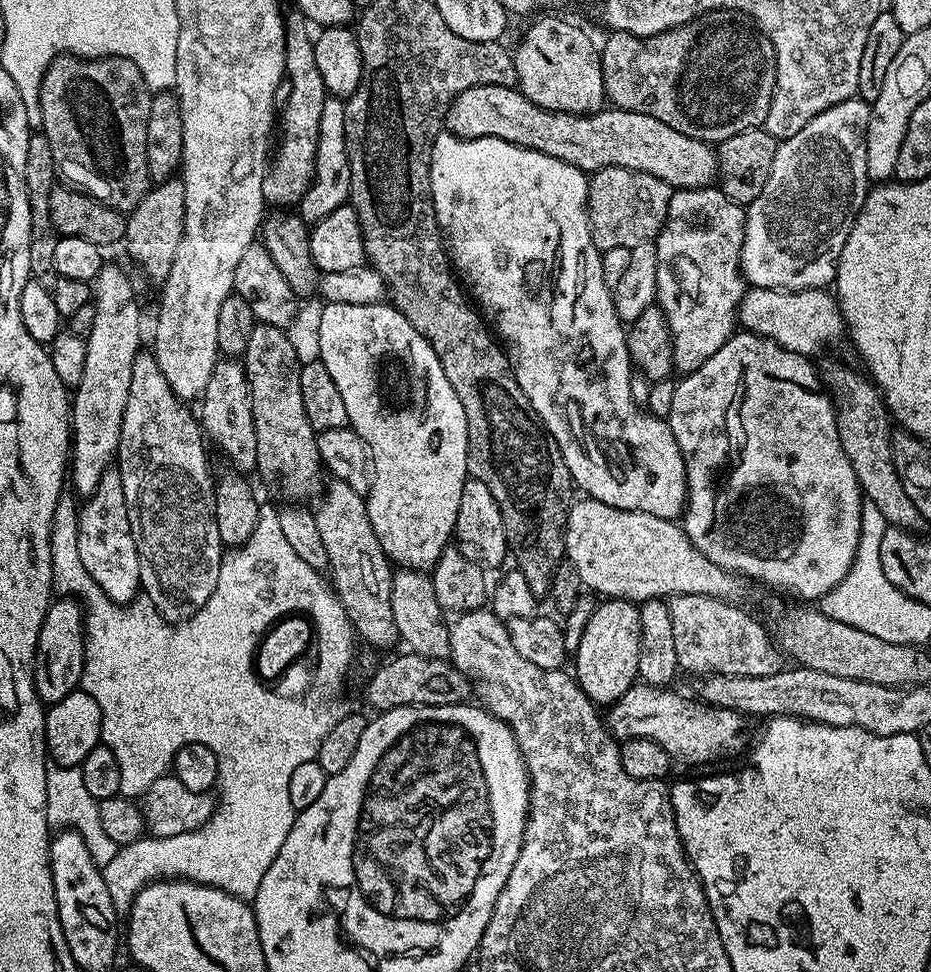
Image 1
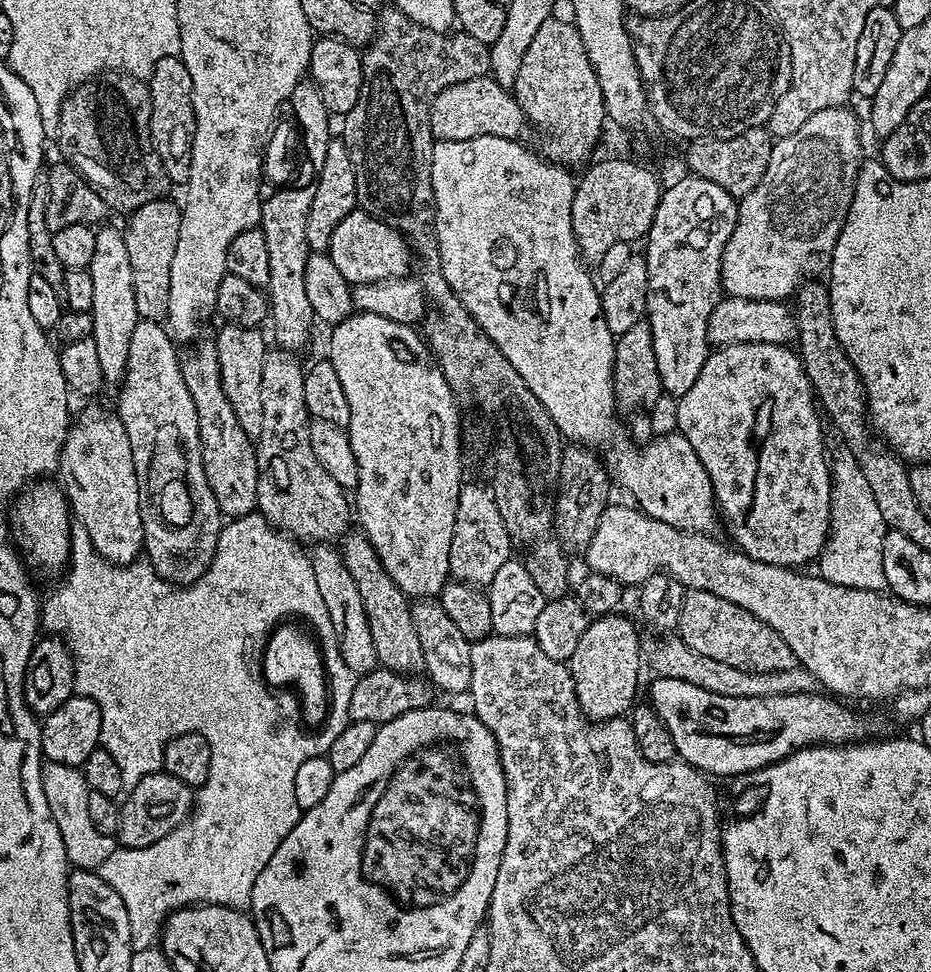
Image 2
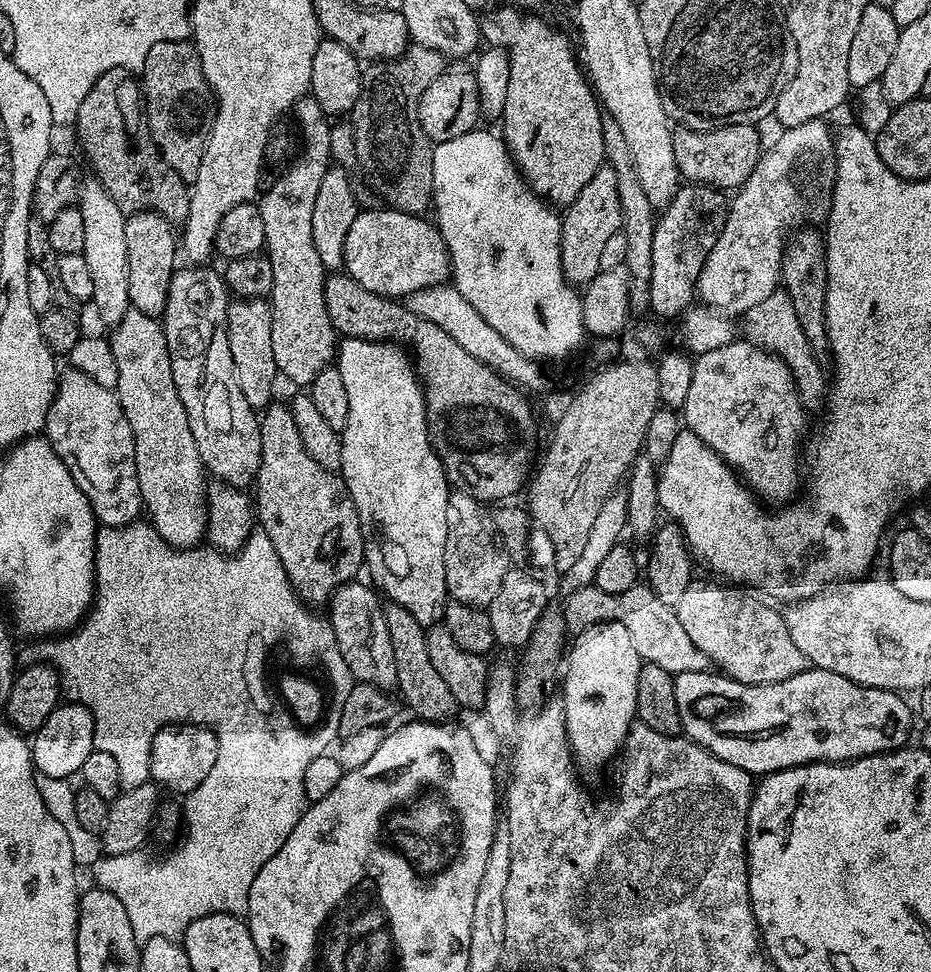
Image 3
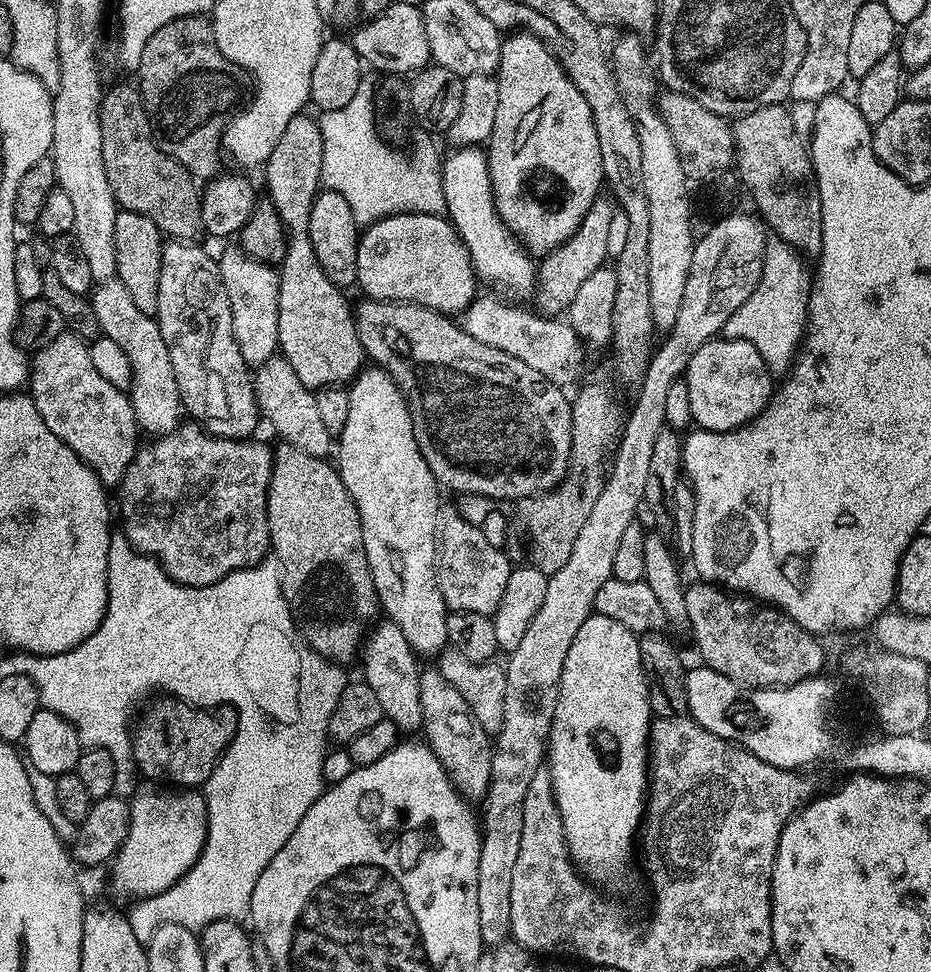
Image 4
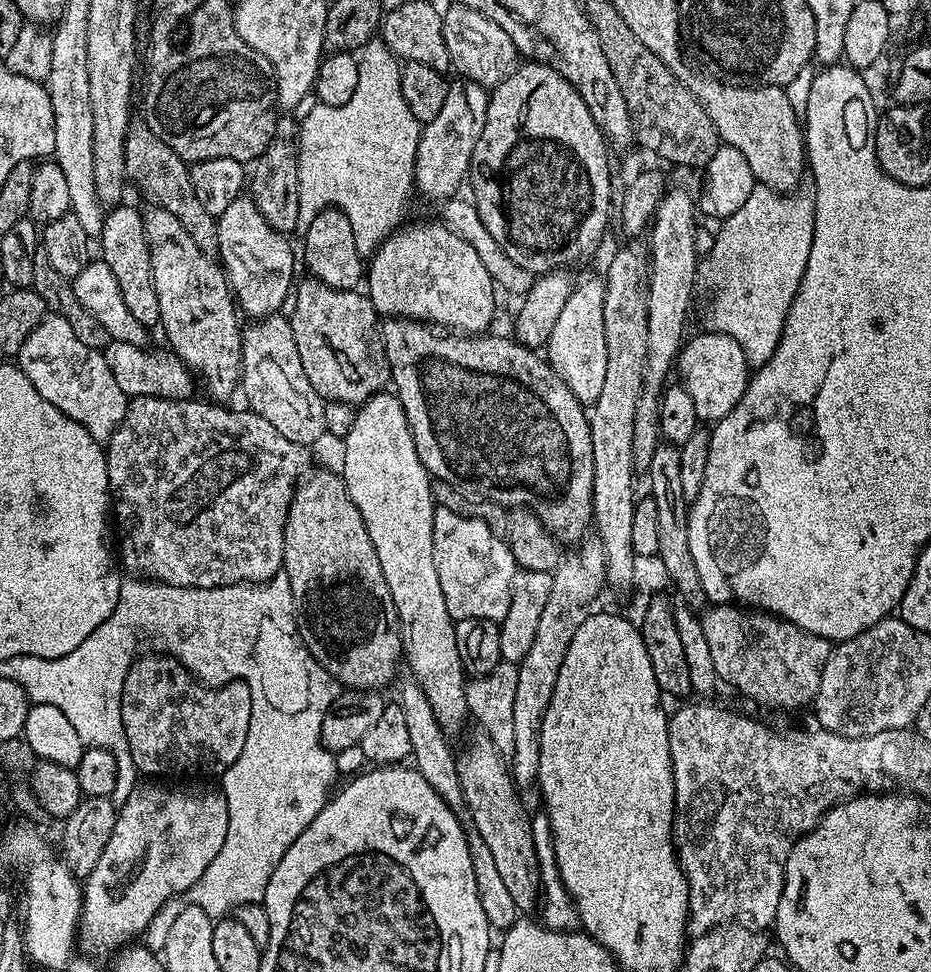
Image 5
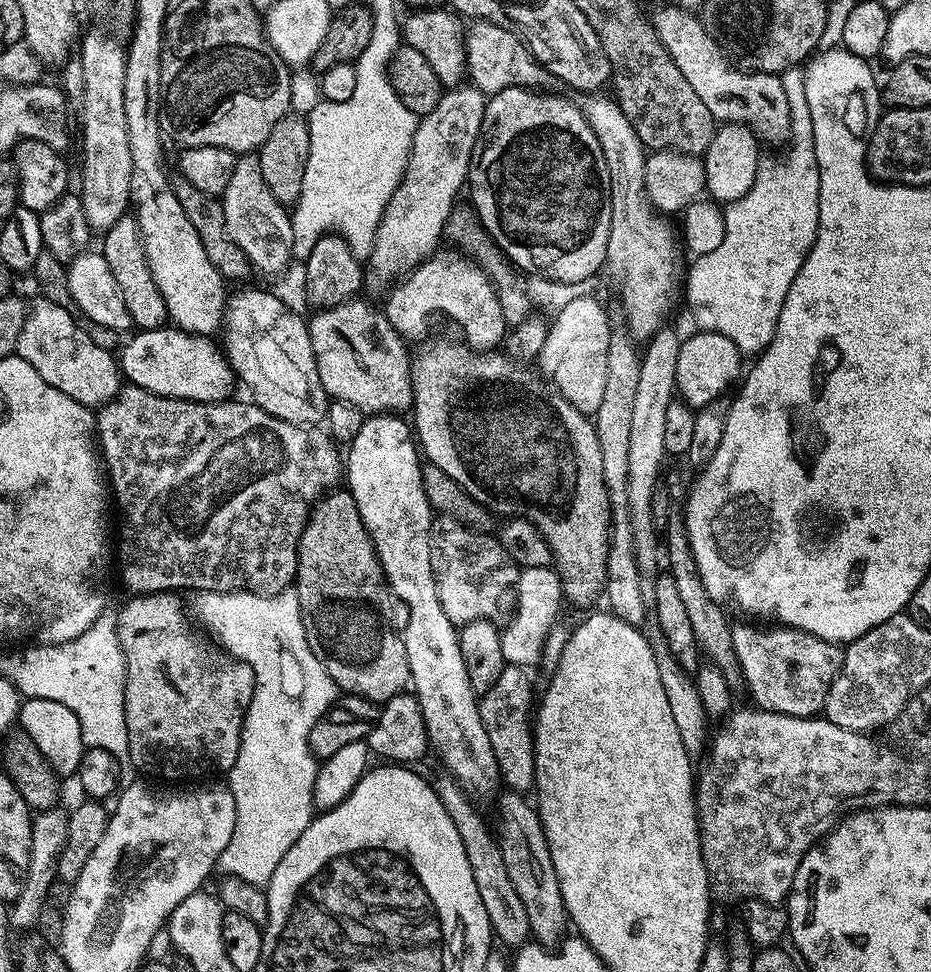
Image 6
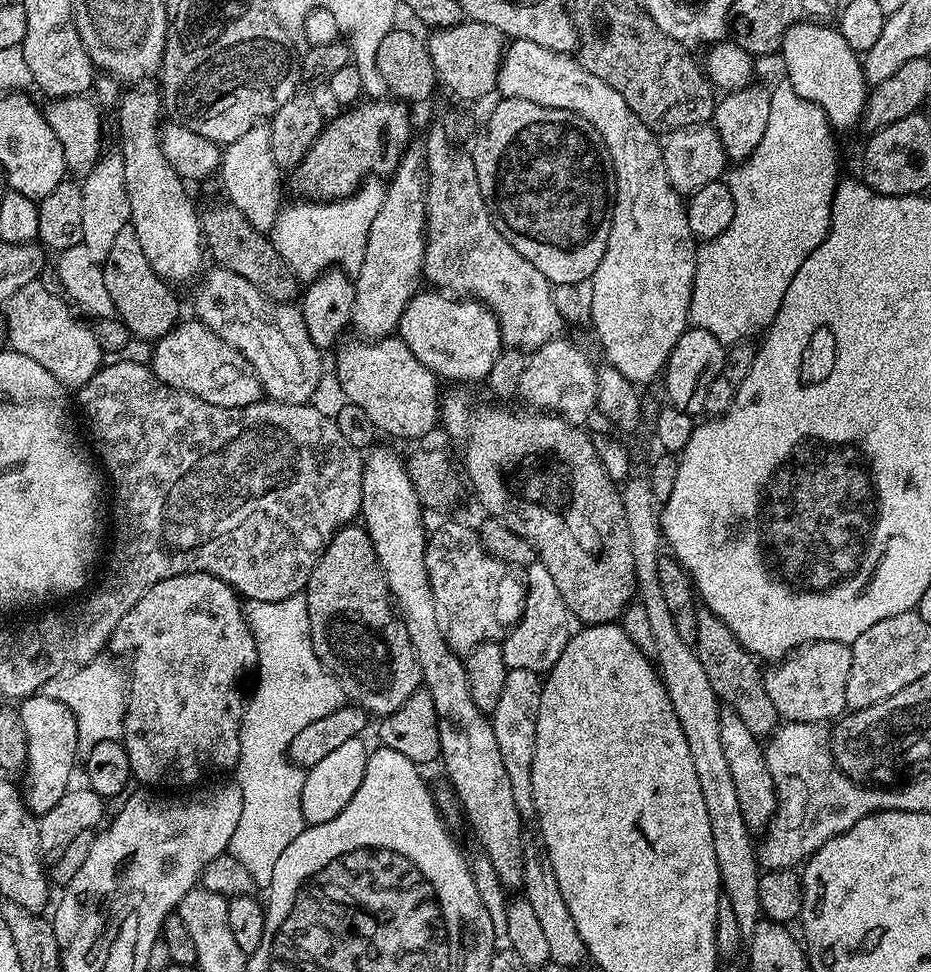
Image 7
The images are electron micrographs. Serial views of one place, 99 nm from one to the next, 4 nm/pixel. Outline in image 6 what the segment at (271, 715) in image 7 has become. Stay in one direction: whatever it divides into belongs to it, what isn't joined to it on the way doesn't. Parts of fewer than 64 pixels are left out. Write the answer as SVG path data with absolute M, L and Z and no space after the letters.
M294 590L279 592L273 596L255 596L252 592L222 592L211 597L212 609L204 620L224 642L229 655L247 662L254 670L256 685L254 698L244 719L238 758L232 771L227 773L226 787L234 794L236 825L226 850L222 850L219 867L230 876L237 876L251 884L266 886L278 870L278 862L286 858L286 850L298 842L314 819L312 791L318 761L308 750L308 735L314 730L314 722L327 714L338 699L334 678L322 666L322 662L310 650L306 642L306 630L302 626L302 614L298 594Z

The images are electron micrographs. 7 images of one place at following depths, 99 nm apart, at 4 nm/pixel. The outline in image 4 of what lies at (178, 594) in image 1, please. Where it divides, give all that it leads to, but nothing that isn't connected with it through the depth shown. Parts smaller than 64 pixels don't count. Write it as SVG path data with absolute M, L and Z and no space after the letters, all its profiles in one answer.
M115 278L97 283L90 293L90 299L101 333L118 342L132 367L130 399L137 429L141 433L149 432L149 437L155 438L179 428L182 423L180 391L178 382L174 382L174 366L170 362L170 350L166 350L166 338L162 338L162 330L155 319L142 314L142 310L134 306L126 286Z

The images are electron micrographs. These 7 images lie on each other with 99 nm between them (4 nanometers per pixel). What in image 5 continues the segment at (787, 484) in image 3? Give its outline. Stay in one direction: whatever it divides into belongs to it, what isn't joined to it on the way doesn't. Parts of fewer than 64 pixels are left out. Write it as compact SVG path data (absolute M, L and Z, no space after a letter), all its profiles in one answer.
M704 330L701 336L690 340L680 350L678 380L684 385L686 394L690 394L690 399L694 401L698 418L702 422L715 422L730 414L734 406L738 406L750 379L748 359L742 346L738 346L734 338L721 332Z

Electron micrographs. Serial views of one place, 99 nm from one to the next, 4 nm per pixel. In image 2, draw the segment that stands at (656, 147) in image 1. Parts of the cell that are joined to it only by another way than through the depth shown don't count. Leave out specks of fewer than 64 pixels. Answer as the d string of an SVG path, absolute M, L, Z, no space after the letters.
M491 75L446 86L430 106L430 130L436 140L462 142L479 136L520 140L524 128L526 129L526 121L522 106L518 106L515 95L509 89L498 86Z

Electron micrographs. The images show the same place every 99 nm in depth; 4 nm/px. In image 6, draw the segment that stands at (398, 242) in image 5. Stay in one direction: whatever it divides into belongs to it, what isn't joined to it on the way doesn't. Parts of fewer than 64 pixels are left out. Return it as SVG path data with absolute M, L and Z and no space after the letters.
M464 258L440 259L425 260L387 293L388 301L382 304L382 311L388 317L390 326L394 326L396 333L405 341L413 342L427 334L431 316L445 316L464 331L462 340L469 348L477 352L499 349L506 335L506 325L502 302L498 302L496 288L488 279L488 273Z

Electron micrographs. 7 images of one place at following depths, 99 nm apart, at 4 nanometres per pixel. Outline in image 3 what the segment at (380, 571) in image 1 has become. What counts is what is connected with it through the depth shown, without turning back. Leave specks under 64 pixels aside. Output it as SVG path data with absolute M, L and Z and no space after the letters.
M388 602L384 604L386 627L390 629L390 642L394 642L394 666L398 692L404 695L413 717L429 722L444 722L449 719L452 711L457 711L458 705L450 686L442 679L442 674L434 670L430 662L430 654L426 651L426 628L402 606Z

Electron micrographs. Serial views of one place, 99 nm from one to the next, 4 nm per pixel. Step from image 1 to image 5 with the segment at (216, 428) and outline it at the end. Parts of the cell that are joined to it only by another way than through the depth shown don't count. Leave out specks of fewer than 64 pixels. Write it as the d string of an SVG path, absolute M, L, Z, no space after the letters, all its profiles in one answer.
M242 194L226 209L216 222L218 230L219 263L227 278L228 287L232 290L239 311L248 318L263 318L281 311L284 299L289 299L294 288L292 275L298 268L298 256L292 253L292 244L283 232L276 232L262 218L258 206L251 195Z

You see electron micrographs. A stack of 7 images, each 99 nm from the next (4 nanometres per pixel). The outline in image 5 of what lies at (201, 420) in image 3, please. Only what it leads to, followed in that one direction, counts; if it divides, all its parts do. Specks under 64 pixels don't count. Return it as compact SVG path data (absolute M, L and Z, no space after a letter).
M159 206L143 209L146 242L150 246L150 266L154 274L154 290L158 290L159 327L164 328L167 347L204 383L207 395L216 402L228 402L232 391L241 383L240 342L242 324L236 321L234 303L227 275L213 257L202 254L194 246L194 238L186 234L182 222Z

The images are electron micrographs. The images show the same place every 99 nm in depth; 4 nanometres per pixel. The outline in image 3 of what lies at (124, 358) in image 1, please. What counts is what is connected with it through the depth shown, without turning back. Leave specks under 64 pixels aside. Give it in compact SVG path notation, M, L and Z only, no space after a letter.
M95 178L81 183L78 193L78 207L82 214L82 223L86 229L84 257L94 281L94 294L91 303L96 304L96 312L108 323L115 326L129 310L128 303L128 267L126 266L126 214L110 198L110 194Z

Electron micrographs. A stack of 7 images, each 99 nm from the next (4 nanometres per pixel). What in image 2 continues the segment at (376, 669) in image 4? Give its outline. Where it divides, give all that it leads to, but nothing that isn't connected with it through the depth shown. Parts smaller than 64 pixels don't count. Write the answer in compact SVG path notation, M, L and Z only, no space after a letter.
M331 543L311 545L310 559L314 570L314 582L318 582L322 602L326 602L326 614L330 614L330 623L334 626L334 634L338 642L338 650L342 654L342 662L346 662L346 666L350 666L353 674L372 671L377 667L374 637L370 634L370 622L366 622L362 594L358 594L358 586L355 585L350 570L346 570L339 551Z

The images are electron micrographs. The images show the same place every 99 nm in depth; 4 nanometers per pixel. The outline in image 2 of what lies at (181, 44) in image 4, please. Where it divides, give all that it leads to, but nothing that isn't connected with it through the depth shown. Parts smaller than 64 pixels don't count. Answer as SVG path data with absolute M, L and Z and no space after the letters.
M167 56L154 66L151 78L146 82L152 109L150 110L150 138L154 150L160 156L162 166L166 170L169 181L173 185L187 185L190 178L190 150L196 119L192 105L192 87L190 86L190 70L179 56Z

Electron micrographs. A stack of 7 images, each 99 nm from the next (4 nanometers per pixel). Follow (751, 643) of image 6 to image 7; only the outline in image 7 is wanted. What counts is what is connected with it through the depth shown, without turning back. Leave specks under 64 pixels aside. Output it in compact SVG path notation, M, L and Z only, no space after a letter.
M813 640L773 663L769 667L772 669L764 672L764 681L781 721L823 725L824 720L832 722L845 715L846 682L851 665L851 647L837 640Z

